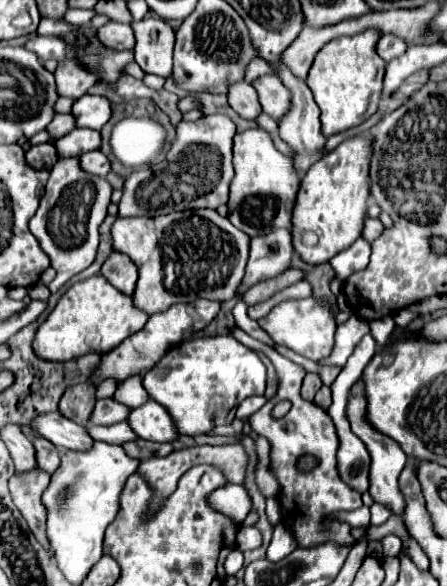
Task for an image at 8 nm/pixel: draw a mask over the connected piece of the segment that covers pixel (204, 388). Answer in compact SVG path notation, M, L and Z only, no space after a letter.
M234 336L194 338L170 348L142 380L148 396L162 404L174 418L180 434L198 436L216 426L230 424L236 406L256 394L264 394L266 368L258 354Z

